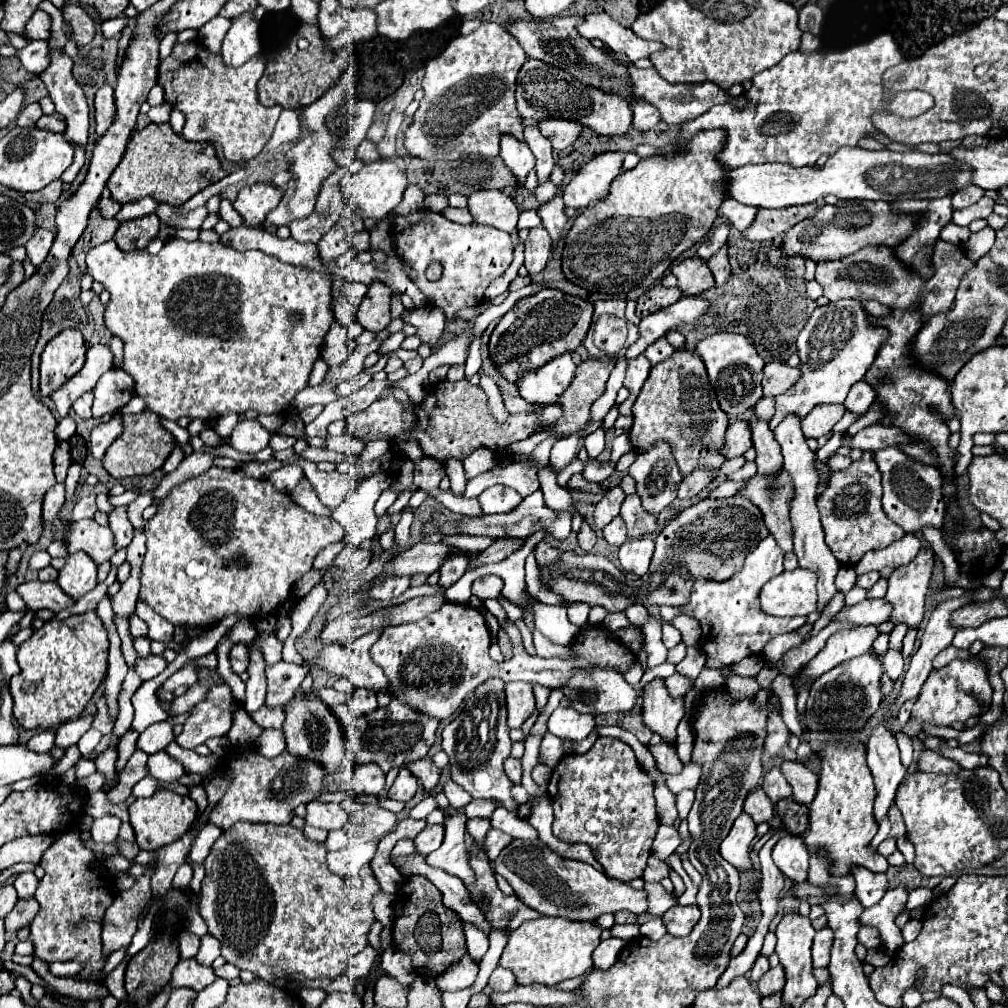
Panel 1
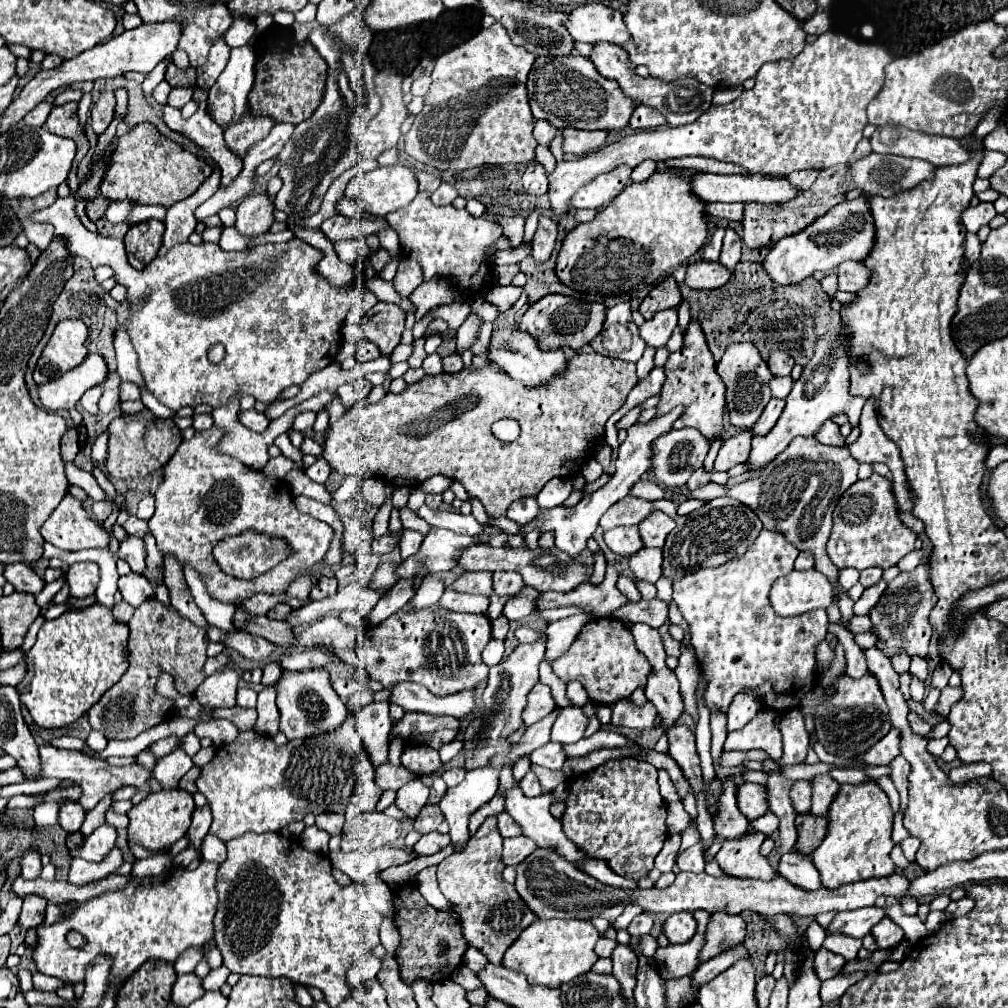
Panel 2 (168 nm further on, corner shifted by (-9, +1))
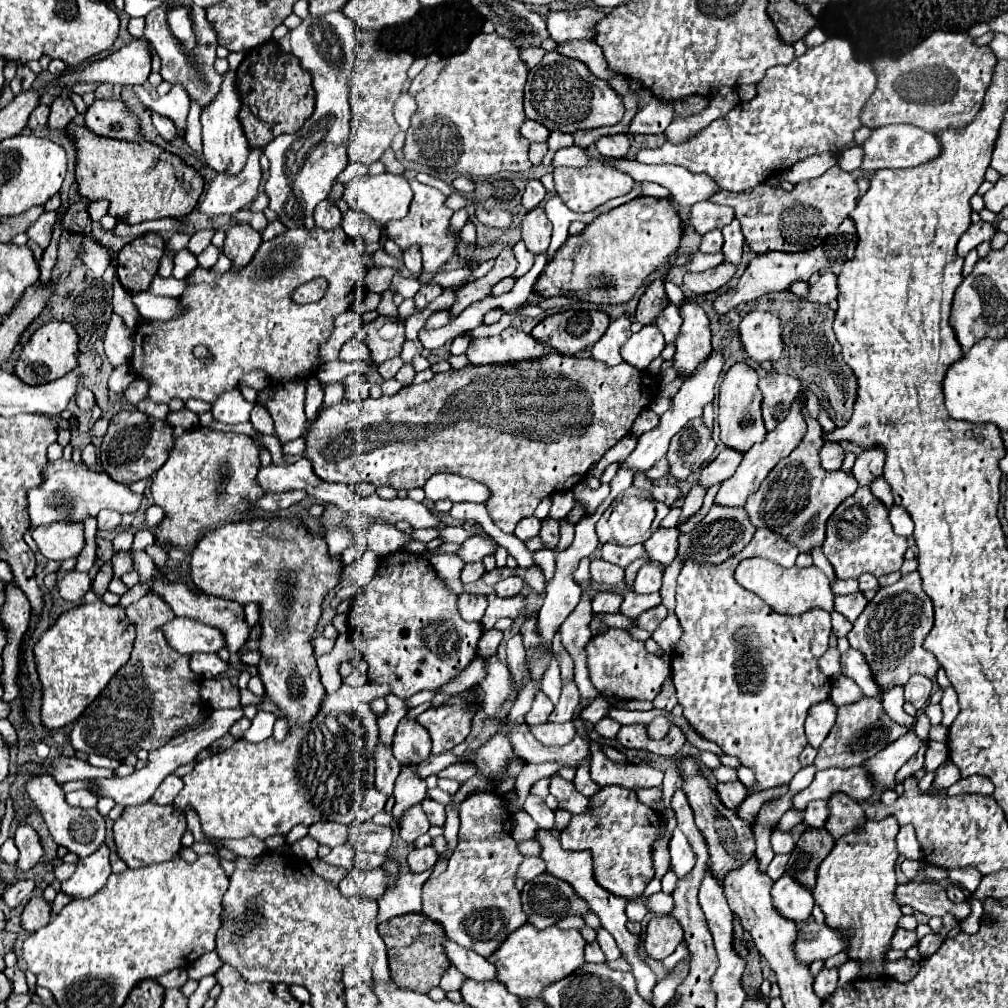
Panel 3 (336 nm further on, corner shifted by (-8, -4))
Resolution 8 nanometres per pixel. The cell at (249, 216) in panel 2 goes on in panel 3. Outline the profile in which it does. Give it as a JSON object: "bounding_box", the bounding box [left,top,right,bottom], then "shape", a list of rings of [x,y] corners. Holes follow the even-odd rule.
{"bounding_box":[222,224,260,270],"shape":[[[234,224],[226,232],[226,242],[222,248],[222,252],[232,260],[232,270],[242,270],[254,258],[260,242],[260,232],[256,232],[248,224]]]}

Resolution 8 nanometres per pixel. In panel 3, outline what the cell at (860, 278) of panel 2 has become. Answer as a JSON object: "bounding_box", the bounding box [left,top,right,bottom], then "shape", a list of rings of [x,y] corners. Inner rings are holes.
{"bounding_box":[806,272,838,304],"shape":[[[826,272],[820,276],[816,284],[810,286],[806,294],[806,302],[818,302],[818,304],[828,304],[830,300],[838,298],[838,286],[836,286],[836,274]]]}

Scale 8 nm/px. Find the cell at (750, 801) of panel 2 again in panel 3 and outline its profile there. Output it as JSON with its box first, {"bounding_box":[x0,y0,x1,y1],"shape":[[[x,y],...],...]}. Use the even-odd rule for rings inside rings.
{"bounding_box":[716,780,746,810],"shape":[[[738,780],[736,782],[718,782],[716,792],[718,792],[722,804],[732,810],[736,810],[742,804],[742,800],[746,798],[746,786]]]}

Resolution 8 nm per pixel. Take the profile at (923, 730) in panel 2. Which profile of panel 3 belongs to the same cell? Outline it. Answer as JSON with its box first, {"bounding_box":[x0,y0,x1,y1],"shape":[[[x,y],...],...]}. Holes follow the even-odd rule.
{"bounding_box":[882,686,914,728],"shape":[[[894,686],[892,690],[888,690],[888,694],[882,696],[882,706],[884,706],[884,712],[894,720],[894,722],[900,722],[908,728],[912,728],[914,724],[914,718],[908,716],[904,710],[902,710],[902,704],[905,703],[904,690]]]}

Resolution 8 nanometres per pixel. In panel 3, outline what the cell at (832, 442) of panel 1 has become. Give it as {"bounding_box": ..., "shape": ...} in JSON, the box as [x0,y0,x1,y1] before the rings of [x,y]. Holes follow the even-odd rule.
{"bounding_box":[714,394,806,506],"shape":[[[804,394],[798,396],[798,400],[794,402],[788,418],[786,418],[784,422],[780,422],[780,426],[776,426],[776,430],[770,432],[764,442],[752,446],[752,448],[744,454],[744,458],[742,458],[738,470],[734,472],[734,476],[722,482],[722,486],[720,486],[718,494],[716,494],[716,500],[714,500],[716,504],[720,504],[720,506],[744,506],[746,500],[748,500],[748,496],[754,494],[754,492],[760,488],[760,484],[764,482],[764,478],[768,476],[768,472],[770,472],[784,456],[788,456],[788,454],[800,444],[800,440],[804,438],[804,430],[806,430],[804,416],[800,414],[800,404],[798,404],[800,400],[804,400]]]}

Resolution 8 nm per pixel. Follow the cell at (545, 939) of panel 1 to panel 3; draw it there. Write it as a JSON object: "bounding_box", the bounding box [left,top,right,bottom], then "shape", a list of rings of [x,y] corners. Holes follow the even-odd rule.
{"bounding_box":[488,924,586,998],"shape":[[[532,924],[520,926],[492,952],[488,962],[496,966],[496,978],[506,984],[508,992],[518,998],[540,998],[540,990],[550,986],[584,964],[584,946],[586,940],[578,930],[560,930],[548,926],[544,930],[534,928]]]}

